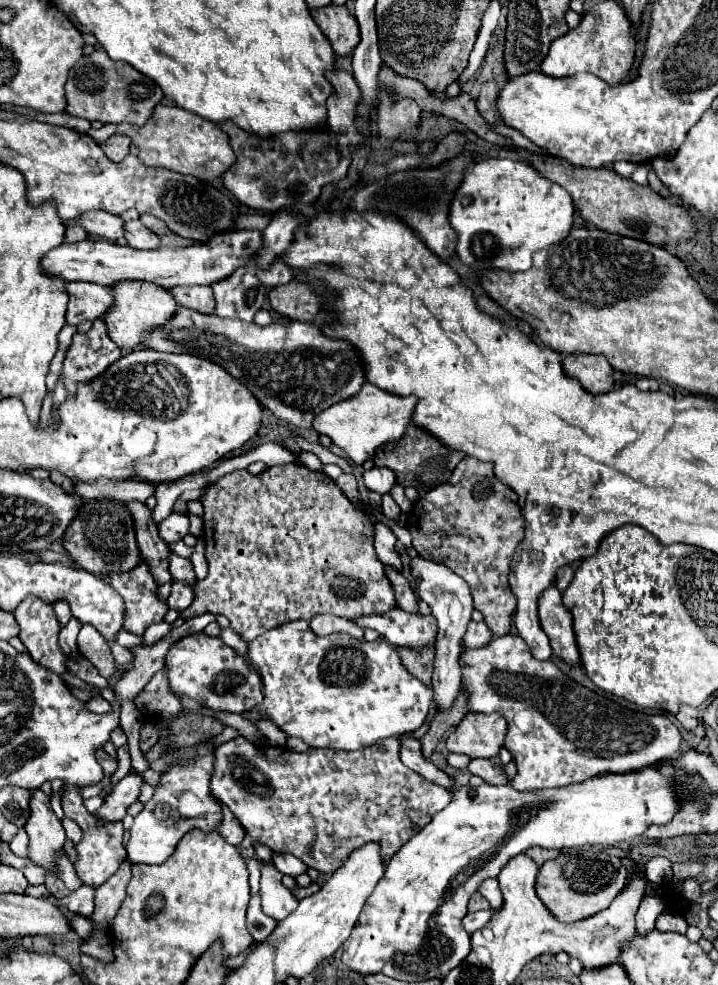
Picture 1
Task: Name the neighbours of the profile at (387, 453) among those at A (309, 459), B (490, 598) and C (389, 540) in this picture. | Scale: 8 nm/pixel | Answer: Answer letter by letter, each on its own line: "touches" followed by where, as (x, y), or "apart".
A: apart
B: touches (449, 477)
C: apart

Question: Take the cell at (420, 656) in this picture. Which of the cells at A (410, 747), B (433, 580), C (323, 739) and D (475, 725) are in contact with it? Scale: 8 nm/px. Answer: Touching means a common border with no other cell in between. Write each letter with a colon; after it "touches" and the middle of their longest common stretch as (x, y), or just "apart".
A: apart
B: touches (433, 667)
C: touches (409, 671)
D: apart

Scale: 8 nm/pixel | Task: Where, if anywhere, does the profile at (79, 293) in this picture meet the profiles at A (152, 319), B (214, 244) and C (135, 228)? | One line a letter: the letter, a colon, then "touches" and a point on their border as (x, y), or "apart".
A: touches (113, 302)
B: touches (90, 282)
C: apart

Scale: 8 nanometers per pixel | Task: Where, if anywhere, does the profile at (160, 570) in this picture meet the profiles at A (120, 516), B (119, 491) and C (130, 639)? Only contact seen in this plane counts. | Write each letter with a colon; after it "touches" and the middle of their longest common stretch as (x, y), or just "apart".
A: touches (134, 530)
B: touches (135, 500)
C: apart

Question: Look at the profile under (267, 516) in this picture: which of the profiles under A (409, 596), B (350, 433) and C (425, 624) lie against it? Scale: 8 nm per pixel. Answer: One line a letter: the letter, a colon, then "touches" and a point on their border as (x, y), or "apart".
A: touches (390, 585)
B: apart
C: touches (375, 614)

